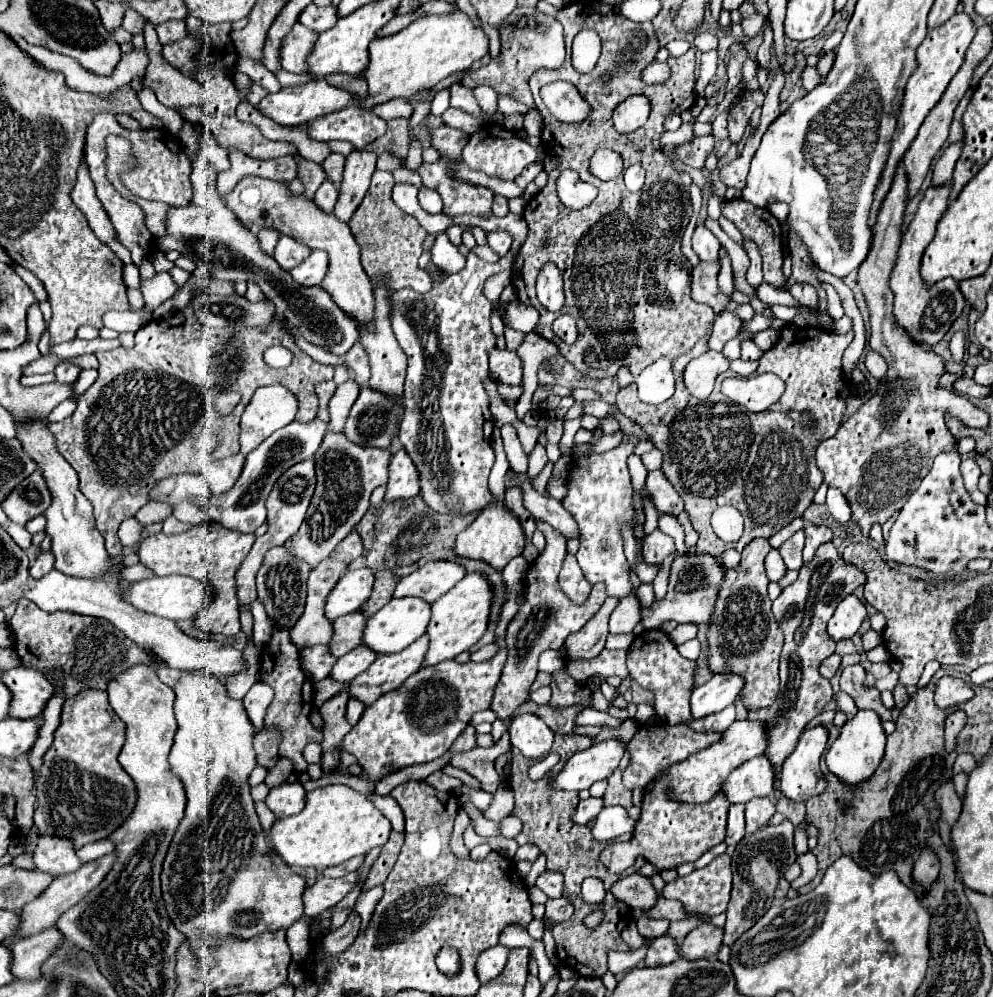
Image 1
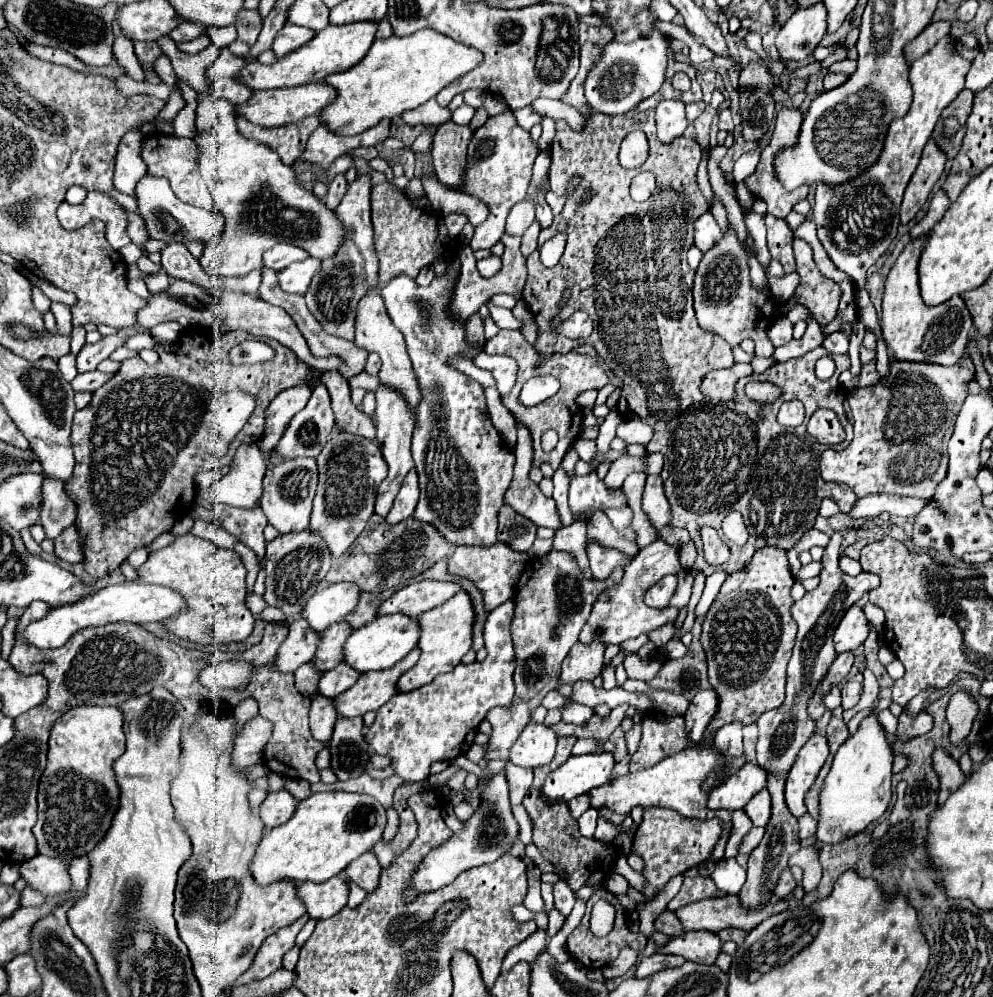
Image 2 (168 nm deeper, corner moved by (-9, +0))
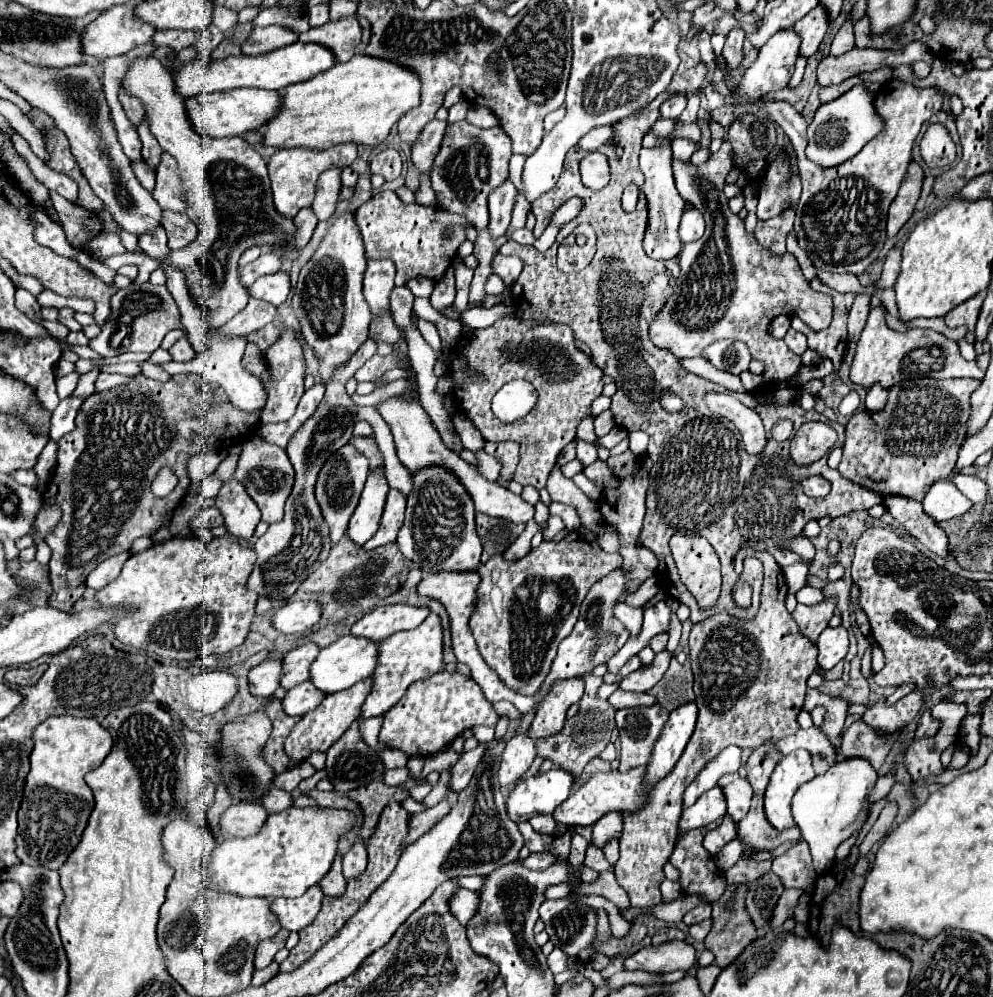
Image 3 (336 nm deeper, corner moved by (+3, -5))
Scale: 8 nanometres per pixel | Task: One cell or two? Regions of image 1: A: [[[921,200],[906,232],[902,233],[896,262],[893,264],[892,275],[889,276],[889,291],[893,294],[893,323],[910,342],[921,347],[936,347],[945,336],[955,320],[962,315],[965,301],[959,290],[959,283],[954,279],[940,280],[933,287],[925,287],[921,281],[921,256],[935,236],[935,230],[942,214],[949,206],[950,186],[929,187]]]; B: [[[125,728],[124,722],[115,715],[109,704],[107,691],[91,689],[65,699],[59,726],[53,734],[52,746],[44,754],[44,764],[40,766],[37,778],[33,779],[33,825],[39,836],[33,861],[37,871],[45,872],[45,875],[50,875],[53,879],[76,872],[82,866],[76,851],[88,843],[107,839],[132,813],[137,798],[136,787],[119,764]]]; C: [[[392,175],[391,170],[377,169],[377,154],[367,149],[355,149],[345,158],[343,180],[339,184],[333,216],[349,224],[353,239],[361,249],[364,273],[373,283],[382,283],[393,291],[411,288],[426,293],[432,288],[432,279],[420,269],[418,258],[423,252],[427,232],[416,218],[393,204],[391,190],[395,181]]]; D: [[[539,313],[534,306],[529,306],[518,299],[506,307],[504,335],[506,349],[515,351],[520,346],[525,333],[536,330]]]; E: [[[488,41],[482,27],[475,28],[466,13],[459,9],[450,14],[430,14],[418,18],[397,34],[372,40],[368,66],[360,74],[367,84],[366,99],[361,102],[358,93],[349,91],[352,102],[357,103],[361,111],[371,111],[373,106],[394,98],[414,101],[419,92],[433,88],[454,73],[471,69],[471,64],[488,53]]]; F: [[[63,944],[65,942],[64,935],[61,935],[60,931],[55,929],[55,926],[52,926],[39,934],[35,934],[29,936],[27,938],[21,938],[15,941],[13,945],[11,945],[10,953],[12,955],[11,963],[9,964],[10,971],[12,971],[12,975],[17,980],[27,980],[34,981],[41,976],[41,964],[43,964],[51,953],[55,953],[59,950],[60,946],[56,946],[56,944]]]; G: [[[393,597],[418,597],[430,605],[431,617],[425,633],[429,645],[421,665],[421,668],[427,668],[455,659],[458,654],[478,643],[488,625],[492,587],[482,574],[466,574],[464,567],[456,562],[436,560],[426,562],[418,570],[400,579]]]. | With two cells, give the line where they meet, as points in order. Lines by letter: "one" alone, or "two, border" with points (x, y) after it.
A: one
B: two, border (39, 836), (52, 835), (56, 838), (66, 838), (76, 850)
C: two, border (376, 168), (359, 206), (351, 215), (350, 223)
D: two, border (504, 321), (514, 329), (524, 333)
E: one
F: one
G: two, border (466, 574), (448, 591), (430, 605)

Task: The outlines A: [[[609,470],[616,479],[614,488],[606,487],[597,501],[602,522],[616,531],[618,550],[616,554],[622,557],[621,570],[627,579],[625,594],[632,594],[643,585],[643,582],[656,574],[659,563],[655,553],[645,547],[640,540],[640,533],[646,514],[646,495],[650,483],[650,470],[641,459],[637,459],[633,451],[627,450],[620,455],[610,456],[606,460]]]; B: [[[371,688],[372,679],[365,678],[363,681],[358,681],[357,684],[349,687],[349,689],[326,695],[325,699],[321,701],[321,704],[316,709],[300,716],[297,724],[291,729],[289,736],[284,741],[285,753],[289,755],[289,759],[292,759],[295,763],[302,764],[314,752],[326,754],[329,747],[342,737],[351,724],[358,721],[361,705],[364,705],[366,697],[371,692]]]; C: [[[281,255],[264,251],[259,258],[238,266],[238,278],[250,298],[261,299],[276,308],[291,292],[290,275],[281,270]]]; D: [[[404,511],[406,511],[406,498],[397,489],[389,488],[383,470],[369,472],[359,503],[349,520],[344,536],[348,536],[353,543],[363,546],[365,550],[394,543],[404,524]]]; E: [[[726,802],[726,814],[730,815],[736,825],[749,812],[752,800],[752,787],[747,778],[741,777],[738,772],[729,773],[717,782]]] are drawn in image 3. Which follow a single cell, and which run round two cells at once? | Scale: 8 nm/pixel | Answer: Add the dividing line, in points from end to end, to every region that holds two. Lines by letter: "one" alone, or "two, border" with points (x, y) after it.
A: one
B: one
C: two, border (279, 270), (260, 276), (245, 287)
D: two, border (390, 489), (386, 494), (378, 528), (363, 545)
E: one

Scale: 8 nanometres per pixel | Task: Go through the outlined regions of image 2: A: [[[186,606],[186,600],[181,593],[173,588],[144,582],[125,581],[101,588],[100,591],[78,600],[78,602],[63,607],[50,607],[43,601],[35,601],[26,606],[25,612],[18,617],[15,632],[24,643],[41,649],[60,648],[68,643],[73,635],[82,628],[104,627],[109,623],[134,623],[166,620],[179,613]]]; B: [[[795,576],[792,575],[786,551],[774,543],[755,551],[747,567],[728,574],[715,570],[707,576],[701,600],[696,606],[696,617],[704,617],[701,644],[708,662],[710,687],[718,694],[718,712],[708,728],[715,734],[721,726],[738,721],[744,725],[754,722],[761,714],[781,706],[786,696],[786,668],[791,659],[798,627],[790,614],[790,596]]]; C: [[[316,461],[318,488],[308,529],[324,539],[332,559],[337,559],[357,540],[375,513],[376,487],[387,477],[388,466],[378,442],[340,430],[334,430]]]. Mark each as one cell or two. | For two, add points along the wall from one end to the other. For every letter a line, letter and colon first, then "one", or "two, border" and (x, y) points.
A: two, border (50, 607), (43, 616), (31, 621), (21, 631), (20, 635)
B: two, border (728, 574), (722, 582), (718, 594), (703, 616)
C: one

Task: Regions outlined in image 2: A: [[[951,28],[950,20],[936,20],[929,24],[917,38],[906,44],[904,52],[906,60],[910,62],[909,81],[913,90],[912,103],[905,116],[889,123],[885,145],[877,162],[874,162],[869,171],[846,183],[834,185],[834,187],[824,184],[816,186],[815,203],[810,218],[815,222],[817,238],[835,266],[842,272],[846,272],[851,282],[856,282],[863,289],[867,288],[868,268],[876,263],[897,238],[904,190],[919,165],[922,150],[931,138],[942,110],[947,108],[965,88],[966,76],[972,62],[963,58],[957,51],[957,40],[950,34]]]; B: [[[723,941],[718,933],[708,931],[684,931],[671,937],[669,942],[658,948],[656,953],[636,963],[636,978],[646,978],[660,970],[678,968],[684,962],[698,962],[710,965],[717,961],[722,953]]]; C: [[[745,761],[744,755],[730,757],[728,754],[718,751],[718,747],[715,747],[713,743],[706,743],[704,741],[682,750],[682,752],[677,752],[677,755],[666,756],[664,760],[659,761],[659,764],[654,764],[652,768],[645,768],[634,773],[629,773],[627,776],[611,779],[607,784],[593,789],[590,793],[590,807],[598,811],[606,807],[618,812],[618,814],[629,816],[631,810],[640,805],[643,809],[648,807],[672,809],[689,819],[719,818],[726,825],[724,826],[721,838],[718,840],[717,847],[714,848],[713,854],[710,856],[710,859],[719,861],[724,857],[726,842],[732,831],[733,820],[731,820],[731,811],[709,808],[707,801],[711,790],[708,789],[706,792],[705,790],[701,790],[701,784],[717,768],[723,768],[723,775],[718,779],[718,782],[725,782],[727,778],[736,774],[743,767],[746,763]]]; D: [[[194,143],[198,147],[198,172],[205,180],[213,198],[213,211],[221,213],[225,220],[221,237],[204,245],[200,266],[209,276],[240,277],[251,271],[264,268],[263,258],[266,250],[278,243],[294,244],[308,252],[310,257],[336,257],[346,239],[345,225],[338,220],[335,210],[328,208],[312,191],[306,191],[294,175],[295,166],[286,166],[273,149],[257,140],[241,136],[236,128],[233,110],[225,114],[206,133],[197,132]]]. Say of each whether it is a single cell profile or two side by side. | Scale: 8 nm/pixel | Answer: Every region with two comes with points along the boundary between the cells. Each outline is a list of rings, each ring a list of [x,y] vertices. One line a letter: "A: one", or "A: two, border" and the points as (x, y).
A: two, border (949, 34), (942, 37), (923, 55), (910, 63)
B: two, border (656, 952), (680, 955), (685, 961)
C: one
D: one

